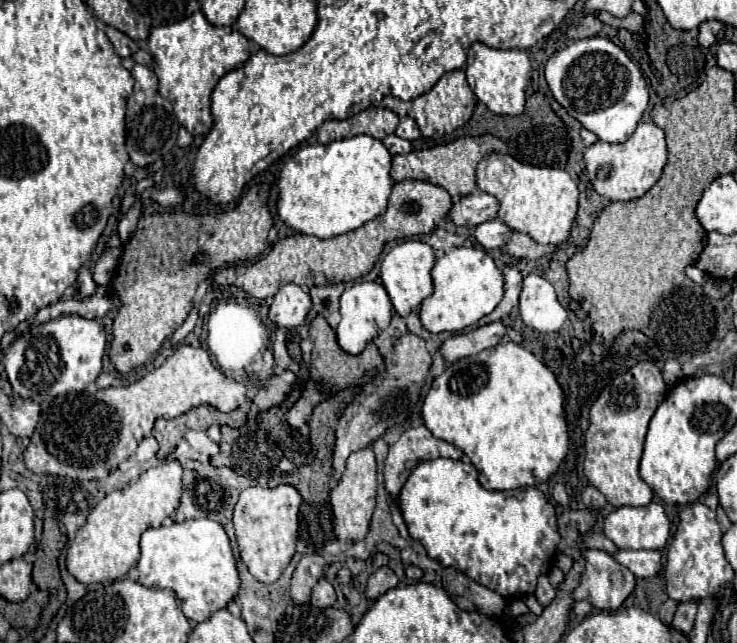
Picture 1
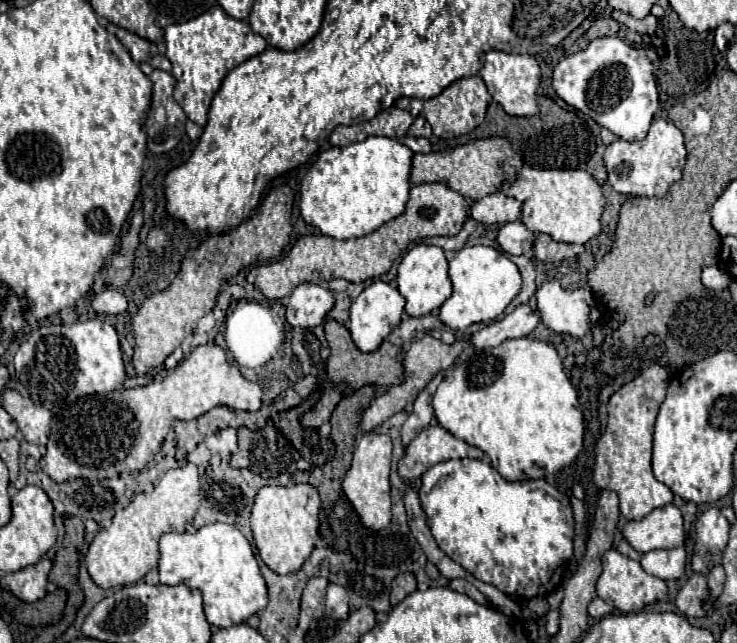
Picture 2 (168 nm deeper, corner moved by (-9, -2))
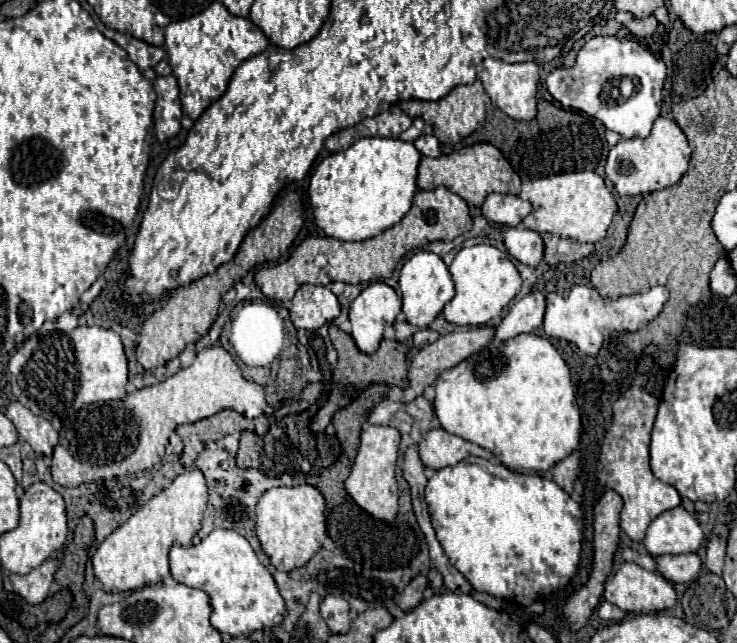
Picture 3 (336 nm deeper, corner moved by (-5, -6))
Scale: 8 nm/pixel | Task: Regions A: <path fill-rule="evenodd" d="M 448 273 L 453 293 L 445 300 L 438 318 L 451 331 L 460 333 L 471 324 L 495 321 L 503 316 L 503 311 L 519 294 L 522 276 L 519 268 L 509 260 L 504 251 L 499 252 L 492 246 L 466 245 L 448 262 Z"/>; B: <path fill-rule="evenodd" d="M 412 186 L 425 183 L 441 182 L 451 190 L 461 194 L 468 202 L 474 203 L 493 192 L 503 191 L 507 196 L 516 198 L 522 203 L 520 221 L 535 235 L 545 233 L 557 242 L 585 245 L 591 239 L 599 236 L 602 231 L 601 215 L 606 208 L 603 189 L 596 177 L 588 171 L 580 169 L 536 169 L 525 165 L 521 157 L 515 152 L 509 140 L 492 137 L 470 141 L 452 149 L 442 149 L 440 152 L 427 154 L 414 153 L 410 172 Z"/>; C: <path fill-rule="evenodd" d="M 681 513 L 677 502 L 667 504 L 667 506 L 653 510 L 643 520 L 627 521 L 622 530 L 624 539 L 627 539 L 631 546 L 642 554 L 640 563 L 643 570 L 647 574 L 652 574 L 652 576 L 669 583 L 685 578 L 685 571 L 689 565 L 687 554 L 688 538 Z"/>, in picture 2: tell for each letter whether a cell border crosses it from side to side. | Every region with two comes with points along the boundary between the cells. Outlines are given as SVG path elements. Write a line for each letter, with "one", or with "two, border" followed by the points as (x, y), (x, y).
A: one
B: two, border (524, 165), (516, 177), (510, 182), (505, 182), (499, 188), (500, 190)
C: two, border (686, 546), (653, 549), (642, 554)

